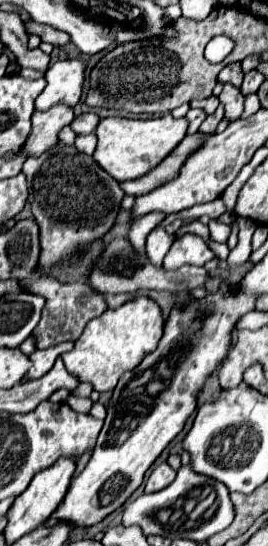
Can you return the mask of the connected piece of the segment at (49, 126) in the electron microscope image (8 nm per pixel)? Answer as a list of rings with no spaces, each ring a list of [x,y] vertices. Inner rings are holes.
[[[54,106],[46,112],[34,112],[32,114],[32,130],[28,134],[26,144],[16,152],[24,156],[42,156],[44,152],[52,150],[54,146],[60,144],[60,130],[68,126],[74,120],[74,112],[68,106]]]

